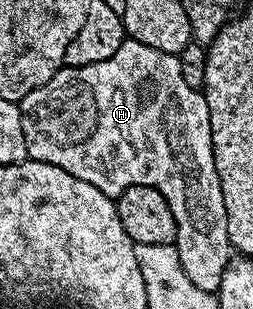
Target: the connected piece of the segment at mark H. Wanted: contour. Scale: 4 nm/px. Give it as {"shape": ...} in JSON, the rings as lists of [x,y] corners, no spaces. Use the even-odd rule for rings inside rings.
{"shape":[[[126,39],[118,47],[118,51],[114,51],[114,55],[110,55],[110,59],[106,59],[102,63],[60,68],[45,85],[30,91],[30,95],[26,95],[18,104],[22,115],[22,135],[26,135],[26,151],[31,160],[50,163],[54,167],[62,167],[62,171],[66,171],[70,175],[98,187],[98,191],[102,191],[102,195],[111,198],[125,193],[131,185],[149,185],[158,191],[162,191],[166,203],[170,203],[170,211],[174,211],[174,219],[176,220],[174,246],[178,253],[178,259],[181,260],[181,269],[185,271],[187,278],[196,287],[210,293],[217,292],[223,272],[226,271],[234,250],[229,245],[228,236],[226,235],[226,207],[222,199],[222,187],[220,186],[218,171],[212,154],[212,132],[210,131],[208,104],[201,90],[190,88],[189,84],[182,79],[177,54],[163,53],[154,47],[146,47],[146,43]]]}

